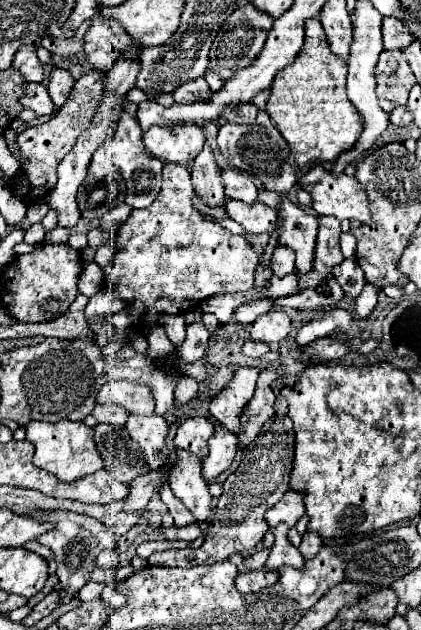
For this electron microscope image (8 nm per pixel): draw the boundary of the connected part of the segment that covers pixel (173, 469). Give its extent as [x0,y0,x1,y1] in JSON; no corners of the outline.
[170,448,212,520]

